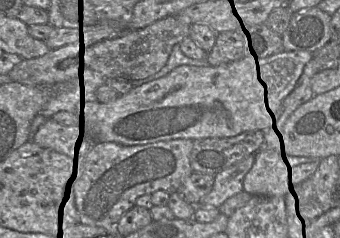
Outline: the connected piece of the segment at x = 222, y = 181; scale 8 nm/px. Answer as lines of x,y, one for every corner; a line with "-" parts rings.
249,155
245,157
243,160
240,162
222,170
218,174
214,176
214,184
211,192
207,194
201,201
201,205
195,205
195,206
202,206
202,207
220,207
226,200
231,198
232,196
240,193
243,191
243,180
246,176
246,174
251,170
253,164
255,162
255,155

